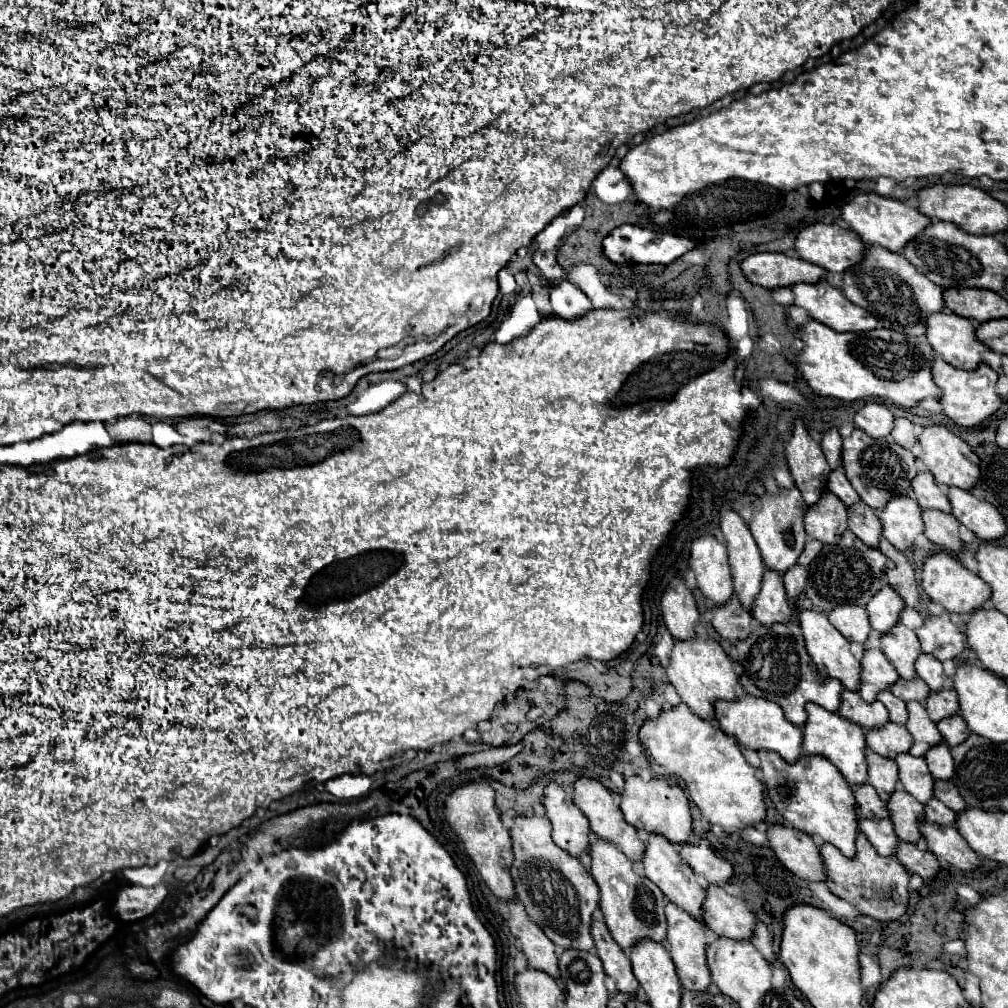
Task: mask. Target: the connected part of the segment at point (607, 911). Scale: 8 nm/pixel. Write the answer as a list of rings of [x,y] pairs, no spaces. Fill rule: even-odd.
[[[594,838],[590,846],[592,856],[592,878],[600,888],[600,910],[604,912],[606,926],[618,946],[628,952],[642,940],[666,942],[666,916],[664,916],[664,894],[644,876],[634,872],[634,864],[610,842]]]

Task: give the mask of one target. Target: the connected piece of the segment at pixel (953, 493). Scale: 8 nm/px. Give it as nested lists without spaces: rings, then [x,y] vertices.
[[[950,488],[948,498],[952,502],[952,514],[980,540],[992,542],[1006,534],[1005,520],[992,504],[960,488]]]

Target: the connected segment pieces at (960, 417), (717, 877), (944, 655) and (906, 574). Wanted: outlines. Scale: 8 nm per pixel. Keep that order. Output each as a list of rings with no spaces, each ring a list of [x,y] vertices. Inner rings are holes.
[[[934,358],[932,360],[932,376],[934,382],[940,386],[942,390],[942,406],[944,406],[944,414],[948,418],[952,418],[958,426],[976,426],[982,420],[986,420],[988,416],[992,416],[1000,406],[1002,406],[1002,398],[996,394],[996,380],[998,374],[988,366],[988,364],[980,364],[976,370],[964,372],[960,368],[948,366],[942,358]]]
[[[700,840],[698,846],[692,844],[680,846],[680,856],[694,870],[694,874],[702,876],[706,882],[716,886],[726,884],[734,874],[732,864],[726,862],[722,856],[718,856],[708,840]]]
[[[948,614],[928,618],[926,624],[916,630],[916,636],[922,642],[922,652],[932,654],[940,662],[954,660],[966,646],[964,632],[952,624]]]
[[[886,538],[880,540],[880,548],[878,550],[896,564],[896,570],[892,570],[890,574],[886,574],[888,586],[892,586],[902,596],[902,600],[906,602],[908,608],[920,610],[920,600],[922,598],[920,598],[920,590],[918,590],[916,572],[910,566],[910,562],[906,560],[906,556],[902,552],[898,552],[892,544],[888,544]]]

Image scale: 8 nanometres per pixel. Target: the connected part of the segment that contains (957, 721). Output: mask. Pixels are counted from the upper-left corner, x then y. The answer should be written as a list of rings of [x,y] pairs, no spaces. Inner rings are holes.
[[[956,714],[956,716],[950,716],[950,718],[944,718],[944,720],[938,722],[936,726],[938,726],[938,730],[942,732],[944,742],[946,742],[950,748],[956,746],[956,744],[960,744],[960,742],[964,742],[964,740],[970,736],[966,722],[964,722],[958,714]]]

